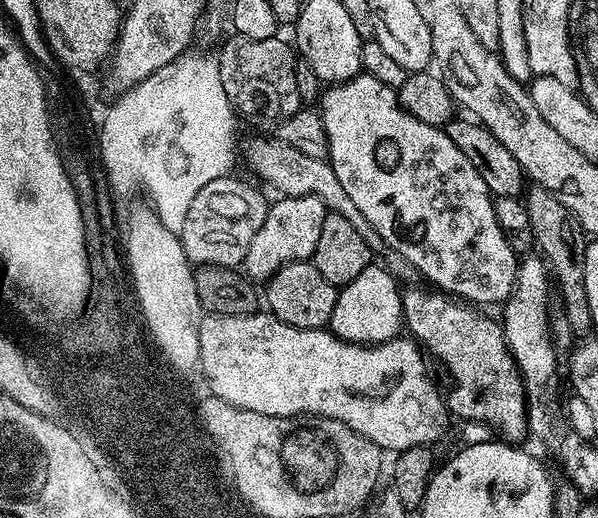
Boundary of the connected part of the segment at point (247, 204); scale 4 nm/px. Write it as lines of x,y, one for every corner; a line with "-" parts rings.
227,175
210,181
210,185
198,189
198,197
190,204
190,213
186,213
186,222
178,234
193,265
239,268
250,249
250,241
254,241
254,233
266,221
269,200
264,200
258,188
236,178

